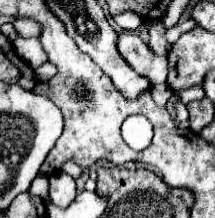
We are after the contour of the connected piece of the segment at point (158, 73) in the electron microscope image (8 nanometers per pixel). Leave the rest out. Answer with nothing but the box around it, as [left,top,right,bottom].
[117,34,167,86]

